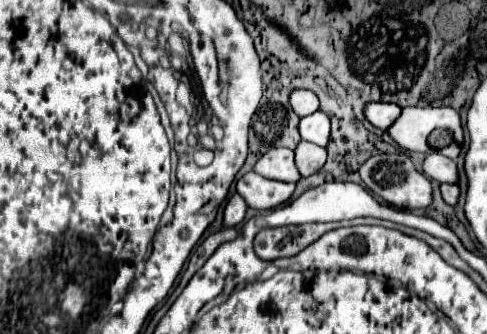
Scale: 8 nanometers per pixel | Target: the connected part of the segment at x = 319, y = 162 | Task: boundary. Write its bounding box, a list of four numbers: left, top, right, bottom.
[295,142,327,176]

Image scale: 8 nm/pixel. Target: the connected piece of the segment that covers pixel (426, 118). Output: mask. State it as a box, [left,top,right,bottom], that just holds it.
[387,106,463,158]

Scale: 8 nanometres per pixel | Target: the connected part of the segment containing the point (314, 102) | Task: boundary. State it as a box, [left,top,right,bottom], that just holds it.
[289,90,319,118]

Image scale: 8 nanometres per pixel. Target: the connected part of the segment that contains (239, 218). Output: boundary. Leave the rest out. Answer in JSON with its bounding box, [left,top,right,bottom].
[225,194,247,226]

